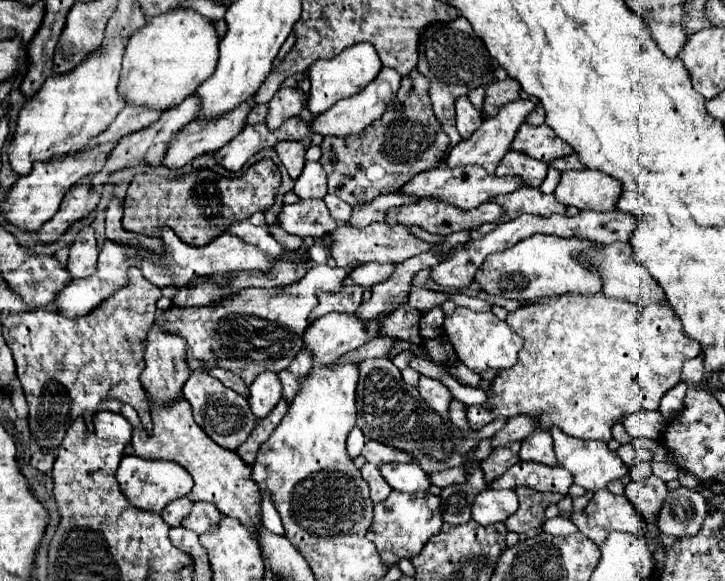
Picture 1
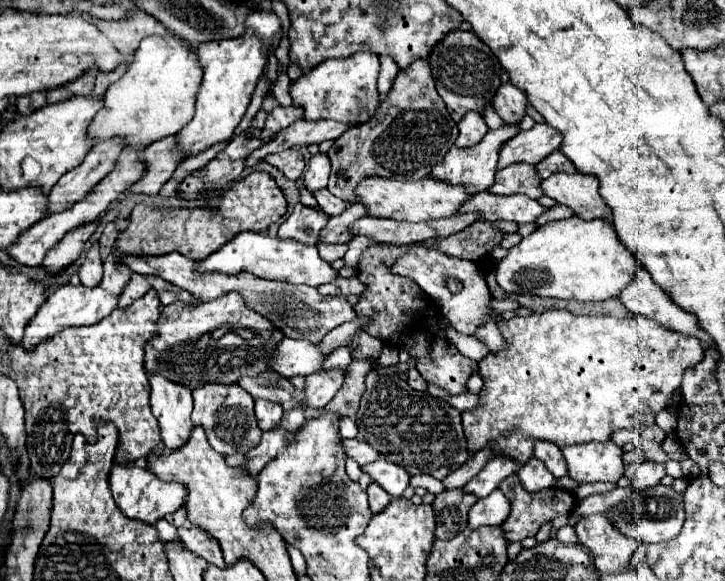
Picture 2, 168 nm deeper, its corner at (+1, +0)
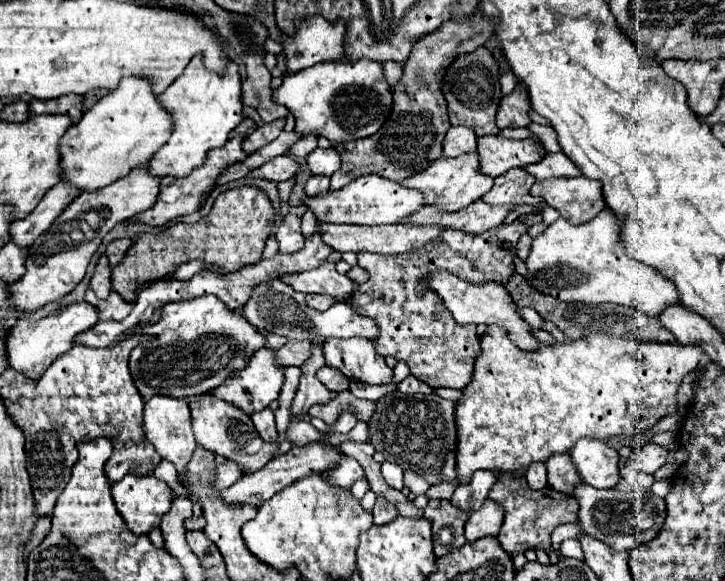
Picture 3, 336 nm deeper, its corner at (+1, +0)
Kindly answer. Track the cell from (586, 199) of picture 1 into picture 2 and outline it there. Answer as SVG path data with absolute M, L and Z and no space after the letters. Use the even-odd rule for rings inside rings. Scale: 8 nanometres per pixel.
M555 173L541 183L541 189L547 197L573 209L573 213L583 221L611 217L611 209L597 191L599 179L593 175Z

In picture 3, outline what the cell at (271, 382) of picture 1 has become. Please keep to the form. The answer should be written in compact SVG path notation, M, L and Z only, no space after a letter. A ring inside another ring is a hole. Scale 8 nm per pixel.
M271 407L259 411L259 413L253 413L251 415L253 423L255 423L255 429L257 433L263 437L263 441L275 441L277 439L277 425L275 425L275 413Z

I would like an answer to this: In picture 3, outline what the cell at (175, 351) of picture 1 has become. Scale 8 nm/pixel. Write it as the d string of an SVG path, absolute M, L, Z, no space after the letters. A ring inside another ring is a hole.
M155 395L145 403L143 409L143 417L145 417L145 435L147 439L155 445L157 453L171 461L179 473L185 471L197 443L193 439L193 431L191 431L191 417L189 417L189 405L187 399L175 399L175 397L163 397L163 395Z

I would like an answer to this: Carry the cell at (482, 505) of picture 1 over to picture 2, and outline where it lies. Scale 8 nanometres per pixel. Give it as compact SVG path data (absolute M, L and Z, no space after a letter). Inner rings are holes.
M495 489L489 497L479 499L471 509L469 509L469 529L477 529L483 525L501 525L505 517L509 515L511 503L507 497Z

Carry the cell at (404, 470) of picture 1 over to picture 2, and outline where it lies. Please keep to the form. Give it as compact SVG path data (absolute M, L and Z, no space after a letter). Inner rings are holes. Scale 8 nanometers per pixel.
M383 457L379 461L361 465L361 471L367 473L377 485L381 485L393 497L399 497L409 487L409 473L399 465L385 461Z

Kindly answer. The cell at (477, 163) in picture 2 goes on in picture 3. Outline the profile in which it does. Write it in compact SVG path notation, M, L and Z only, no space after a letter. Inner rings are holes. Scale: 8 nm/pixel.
M475 151L463 157L441 157L433 161L423 173L415 173L409 179L405 179L403 185L423 191L427 205L437 205L439 209L445 209L445 211L459 211L471 205L473 201L481 199L493 187L493 177L485 175L479 169L479 155Z

